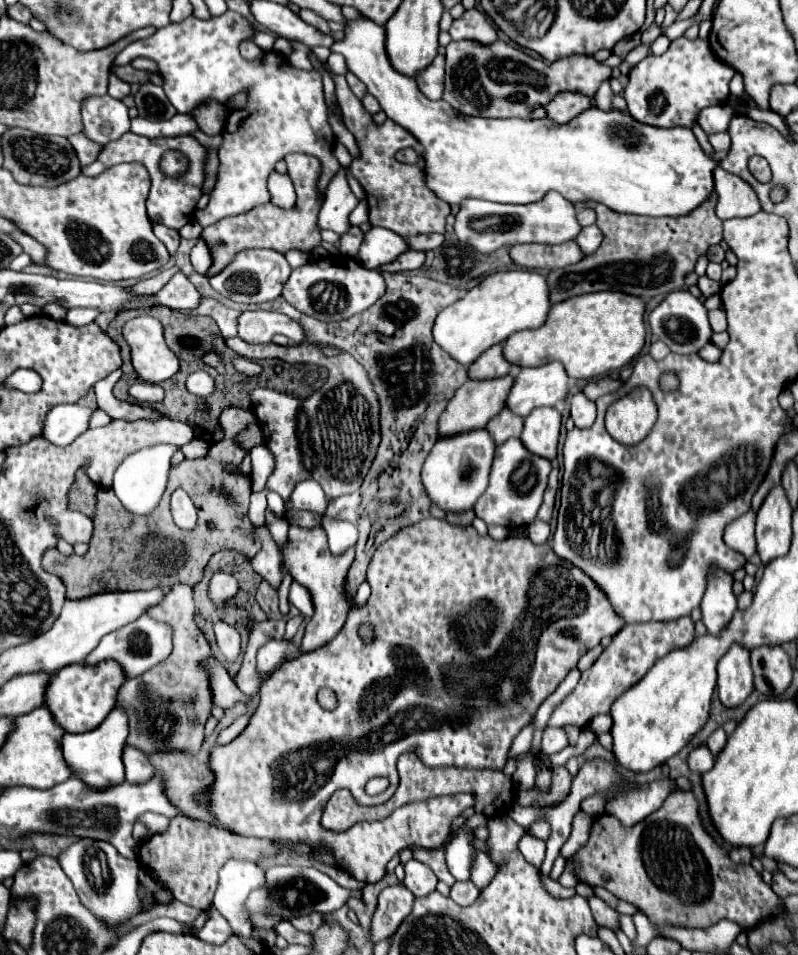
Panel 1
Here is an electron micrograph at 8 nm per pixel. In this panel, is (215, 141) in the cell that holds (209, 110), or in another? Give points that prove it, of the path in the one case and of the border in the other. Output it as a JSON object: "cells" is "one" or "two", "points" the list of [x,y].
{"cells":"two","points":[[198,129],[201,130],[201,132],[205,132],[207,136],[215,136],[218,134],[222,134]]}

